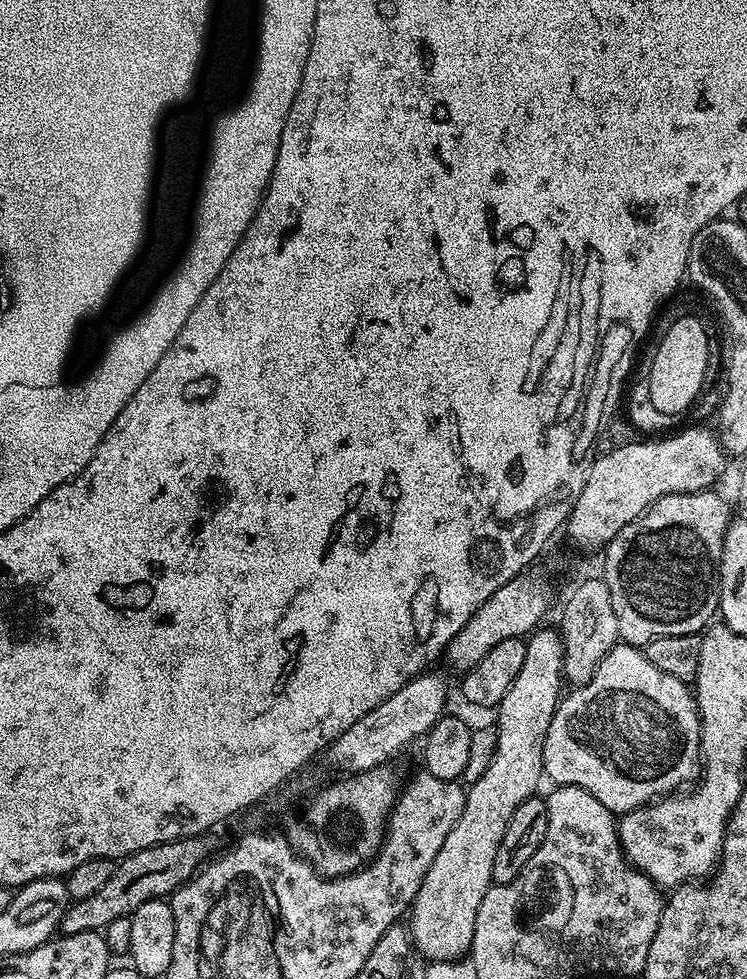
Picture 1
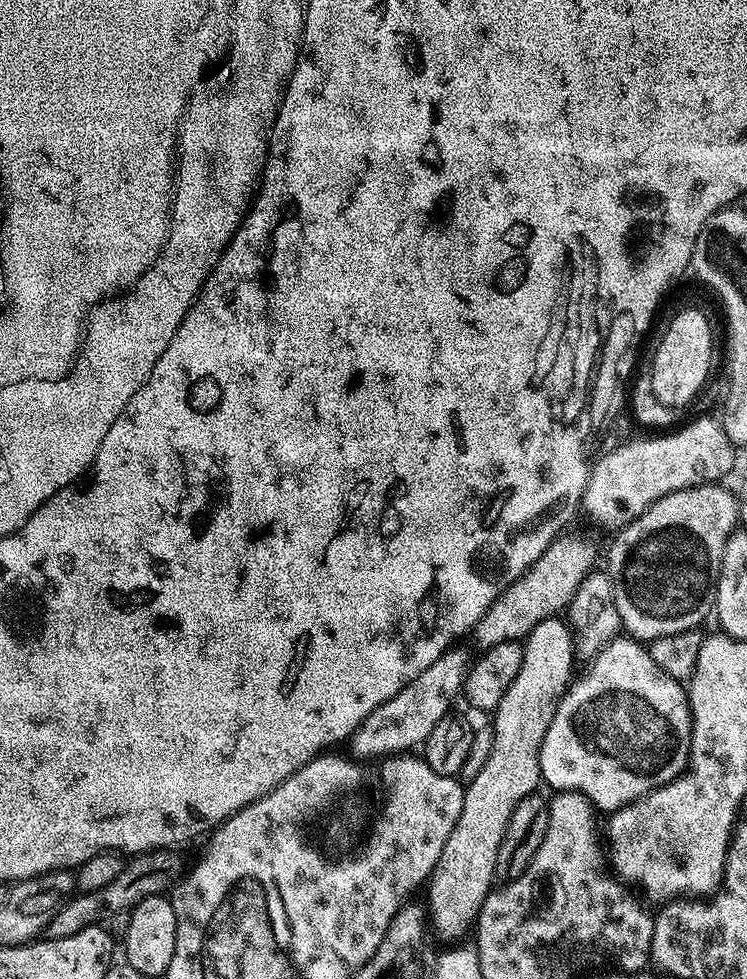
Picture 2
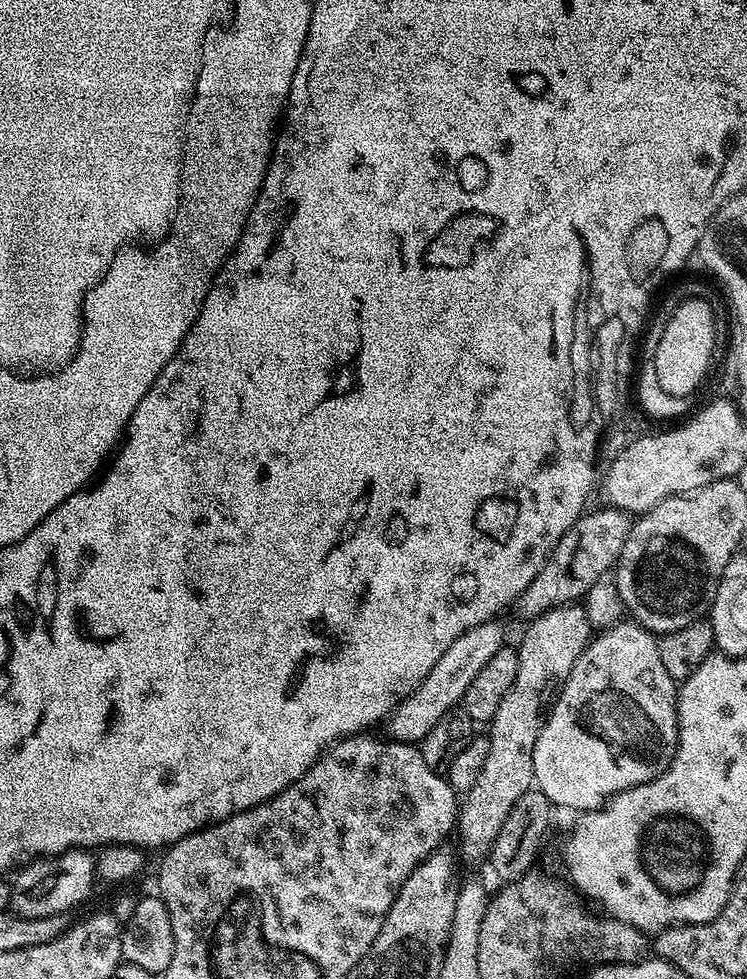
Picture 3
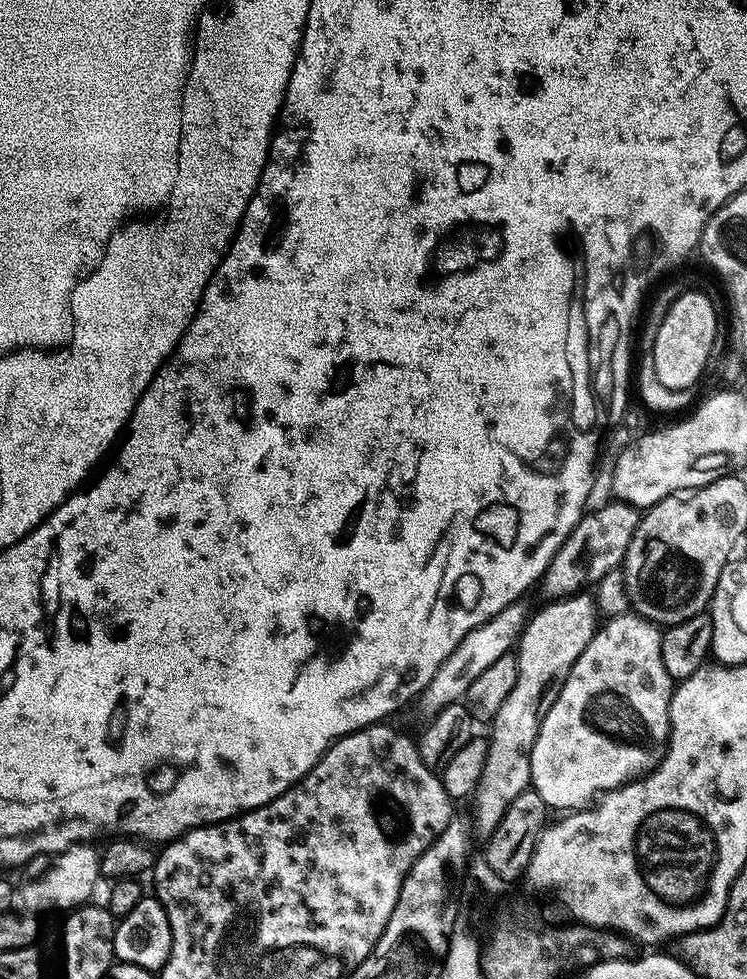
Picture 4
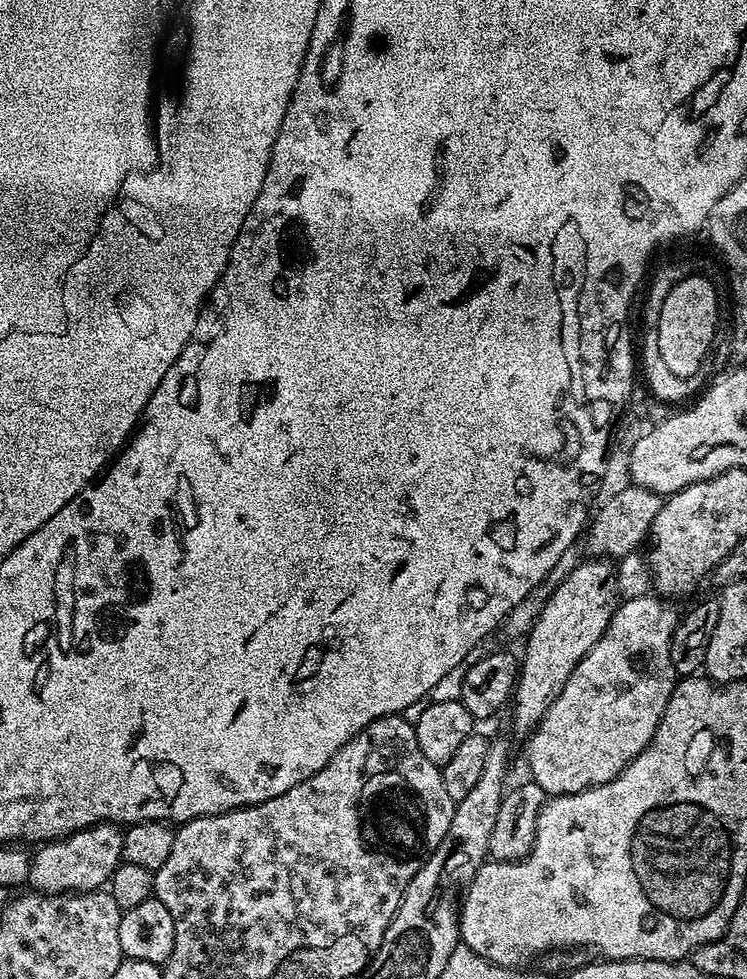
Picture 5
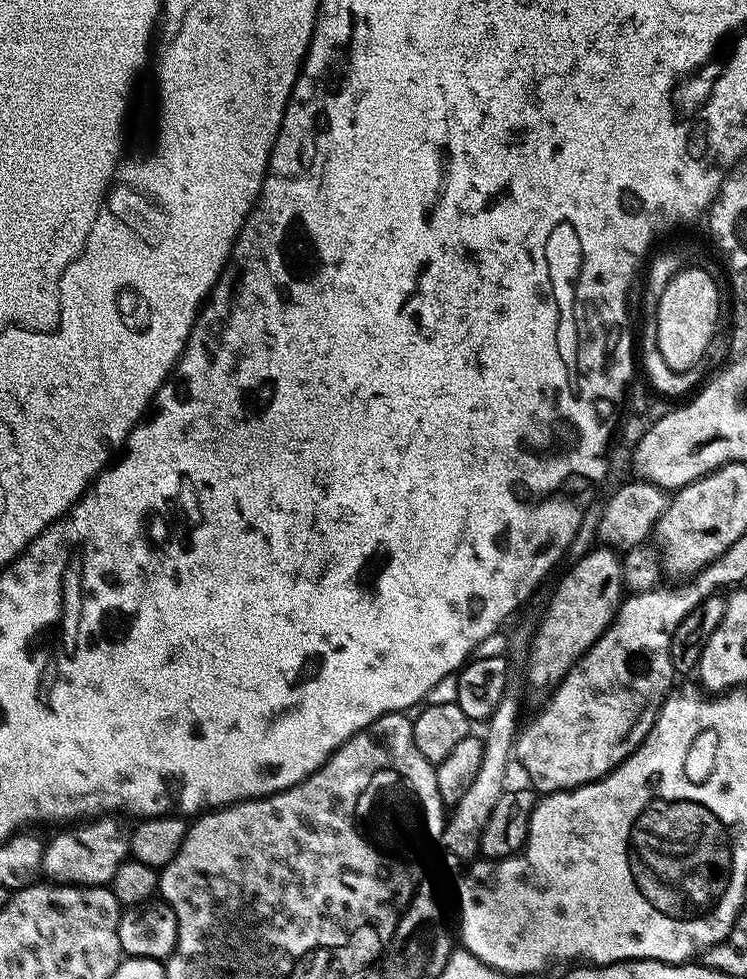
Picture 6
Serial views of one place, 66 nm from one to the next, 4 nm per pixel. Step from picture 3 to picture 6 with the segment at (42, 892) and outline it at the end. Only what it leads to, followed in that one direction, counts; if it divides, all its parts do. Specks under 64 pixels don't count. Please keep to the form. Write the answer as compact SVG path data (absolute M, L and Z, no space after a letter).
M92 818L65 828L68 829L58 833L52 841L49 839L45 845L43 875L49 881L61 884L111 885L118 866L130 856L130 836L126 828L124 832L116 818Z

